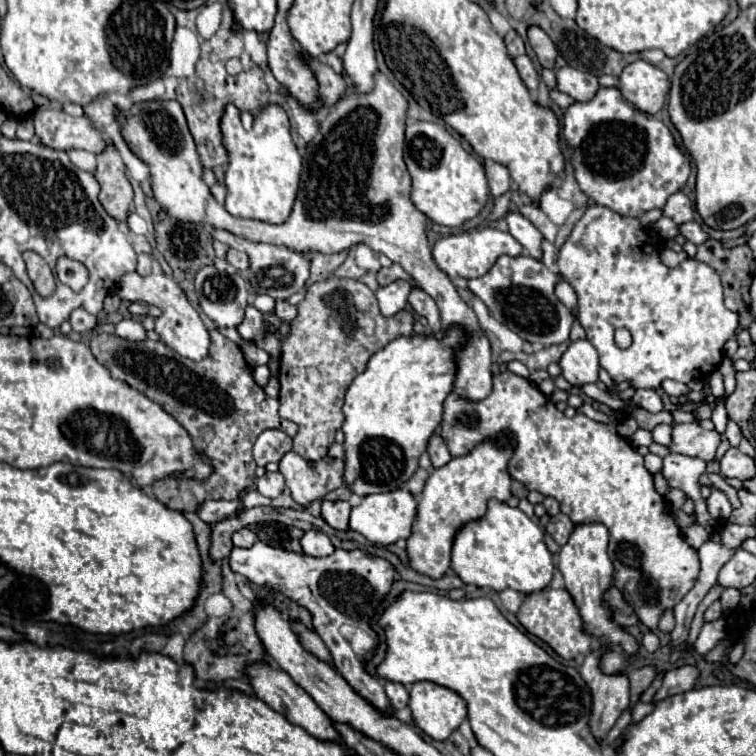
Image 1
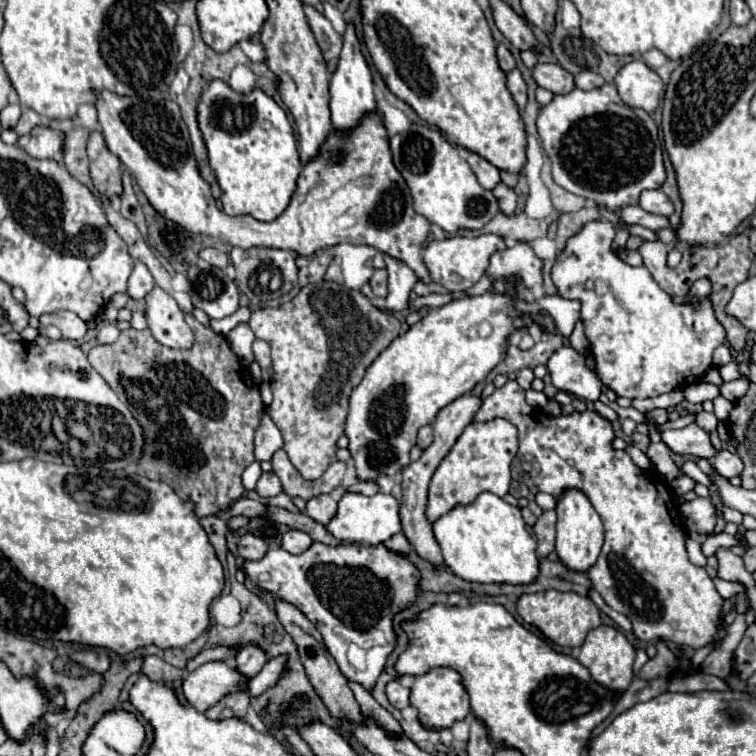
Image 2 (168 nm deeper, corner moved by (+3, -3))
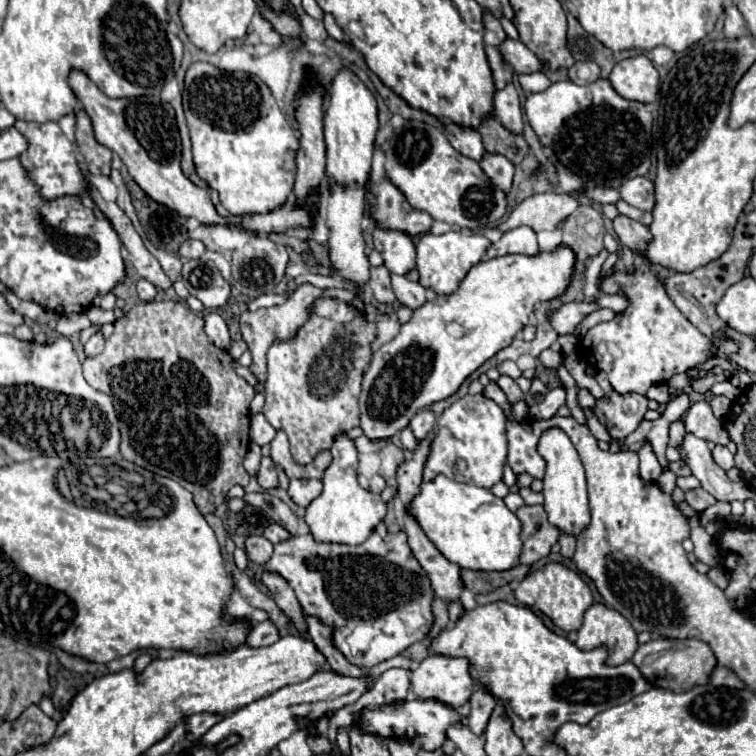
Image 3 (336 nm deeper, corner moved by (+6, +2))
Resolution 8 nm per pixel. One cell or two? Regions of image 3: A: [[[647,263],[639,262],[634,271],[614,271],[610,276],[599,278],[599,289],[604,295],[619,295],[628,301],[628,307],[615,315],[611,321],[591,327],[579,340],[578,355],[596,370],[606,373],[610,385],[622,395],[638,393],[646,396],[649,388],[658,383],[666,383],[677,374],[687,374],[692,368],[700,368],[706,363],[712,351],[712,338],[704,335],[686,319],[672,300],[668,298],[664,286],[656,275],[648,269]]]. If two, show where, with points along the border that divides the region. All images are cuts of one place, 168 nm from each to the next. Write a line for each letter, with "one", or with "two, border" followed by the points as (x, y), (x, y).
A: one

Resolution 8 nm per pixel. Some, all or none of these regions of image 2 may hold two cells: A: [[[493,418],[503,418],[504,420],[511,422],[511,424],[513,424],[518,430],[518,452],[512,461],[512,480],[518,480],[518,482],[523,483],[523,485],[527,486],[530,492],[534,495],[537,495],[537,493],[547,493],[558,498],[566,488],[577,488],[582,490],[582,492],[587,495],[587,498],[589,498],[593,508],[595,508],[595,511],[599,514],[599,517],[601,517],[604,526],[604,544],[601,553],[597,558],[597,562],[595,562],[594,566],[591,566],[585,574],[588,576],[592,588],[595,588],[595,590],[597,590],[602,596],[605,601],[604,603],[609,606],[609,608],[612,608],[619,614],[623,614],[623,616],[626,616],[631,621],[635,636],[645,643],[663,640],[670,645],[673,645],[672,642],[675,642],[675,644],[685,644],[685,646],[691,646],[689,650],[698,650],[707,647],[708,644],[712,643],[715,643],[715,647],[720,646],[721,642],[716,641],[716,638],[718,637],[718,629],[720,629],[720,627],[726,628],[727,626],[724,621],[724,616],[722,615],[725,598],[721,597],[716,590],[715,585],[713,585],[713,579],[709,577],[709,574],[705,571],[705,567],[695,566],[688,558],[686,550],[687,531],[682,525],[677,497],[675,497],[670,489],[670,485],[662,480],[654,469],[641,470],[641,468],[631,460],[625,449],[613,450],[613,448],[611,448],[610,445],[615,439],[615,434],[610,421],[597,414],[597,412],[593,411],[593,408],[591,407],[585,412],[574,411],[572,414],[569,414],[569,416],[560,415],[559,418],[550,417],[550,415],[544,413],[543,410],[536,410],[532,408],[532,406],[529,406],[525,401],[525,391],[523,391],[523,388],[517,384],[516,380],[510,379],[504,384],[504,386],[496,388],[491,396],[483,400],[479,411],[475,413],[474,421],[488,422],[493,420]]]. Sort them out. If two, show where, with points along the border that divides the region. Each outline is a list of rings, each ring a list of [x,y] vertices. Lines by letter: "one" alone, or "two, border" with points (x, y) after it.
A: one

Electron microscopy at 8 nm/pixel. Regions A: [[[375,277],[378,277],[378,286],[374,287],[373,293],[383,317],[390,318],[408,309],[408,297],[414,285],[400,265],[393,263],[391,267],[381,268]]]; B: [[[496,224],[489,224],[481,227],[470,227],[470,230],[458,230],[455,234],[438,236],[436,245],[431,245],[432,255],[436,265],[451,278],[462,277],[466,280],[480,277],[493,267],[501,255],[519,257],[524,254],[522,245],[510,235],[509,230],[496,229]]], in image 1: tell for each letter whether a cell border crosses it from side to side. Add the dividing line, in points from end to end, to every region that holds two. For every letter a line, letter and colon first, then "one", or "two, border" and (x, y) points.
A: two, border (411, 282), (405, 279), (397, 279), (383, 286), (378, 286)
B: one

